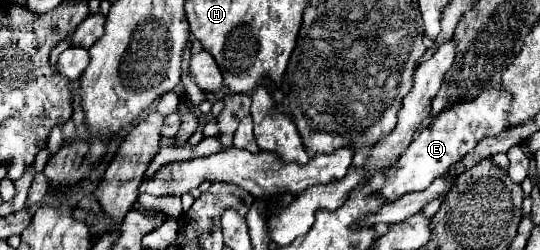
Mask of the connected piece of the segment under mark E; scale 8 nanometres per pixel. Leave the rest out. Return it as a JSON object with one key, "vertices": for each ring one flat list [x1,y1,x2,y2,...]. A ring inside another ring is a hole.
{"vertices":[[489,87,485,89,485,93,481,91,481,95,477,95,475,99,467,99,463,103,455,103,443,109,439,115,433,117,431,125,423,129,417,139,411,141,395,167,391,167,381,193,389,201,395,201,403,193,427,189,433,179,443,175,453,163,467,155,475,147,475,143,479,143,479,139,499,135,509,129,507,115,511,109,511,99,513,95,509,91,503,91,503,87]]}

